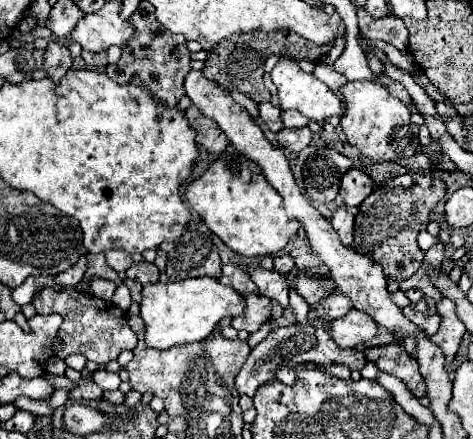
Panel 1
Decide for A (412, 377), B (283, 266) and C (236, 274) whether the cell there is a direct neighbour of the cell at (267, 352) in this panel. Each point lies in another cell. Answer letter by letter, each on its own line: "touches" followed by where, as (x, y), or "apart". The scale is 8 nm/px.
A: touches (363, 354)
B: apart
C: apart

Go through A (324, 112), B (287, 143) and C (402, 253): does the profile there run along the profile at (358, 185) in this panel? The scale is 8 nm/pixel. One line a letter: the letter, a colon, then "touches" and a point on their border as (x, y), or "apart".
A: apart
B: apart
C: touches (366, 197)

